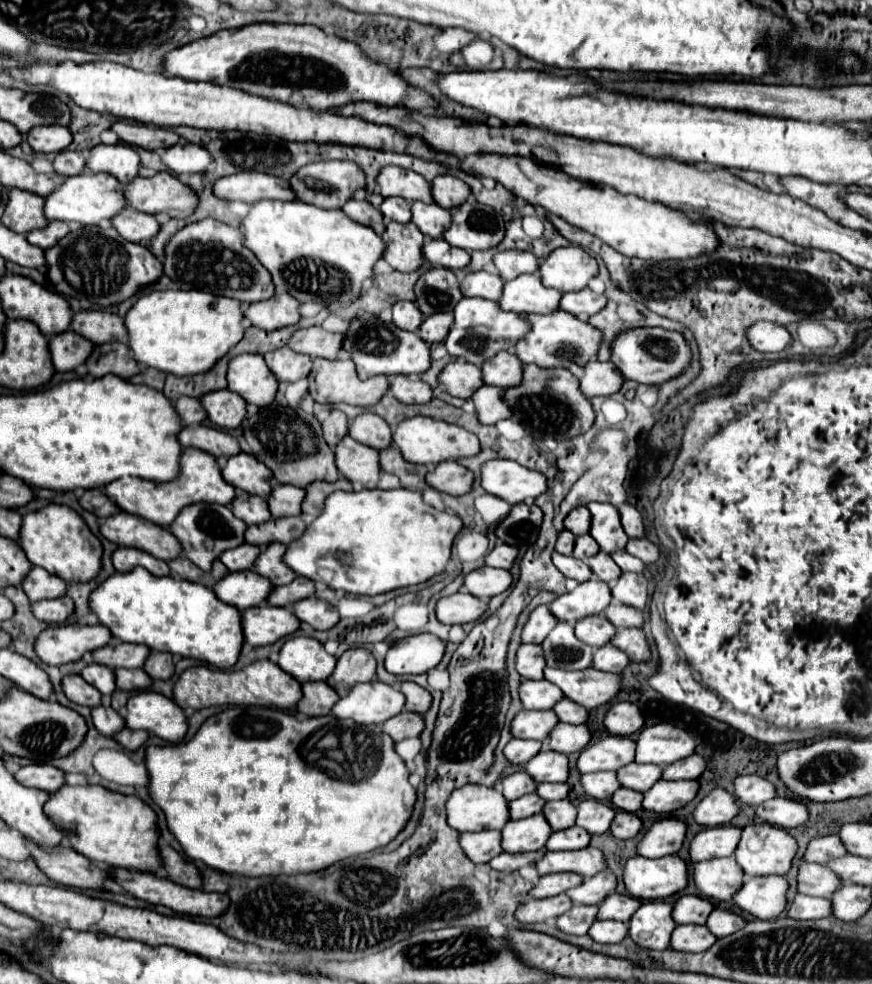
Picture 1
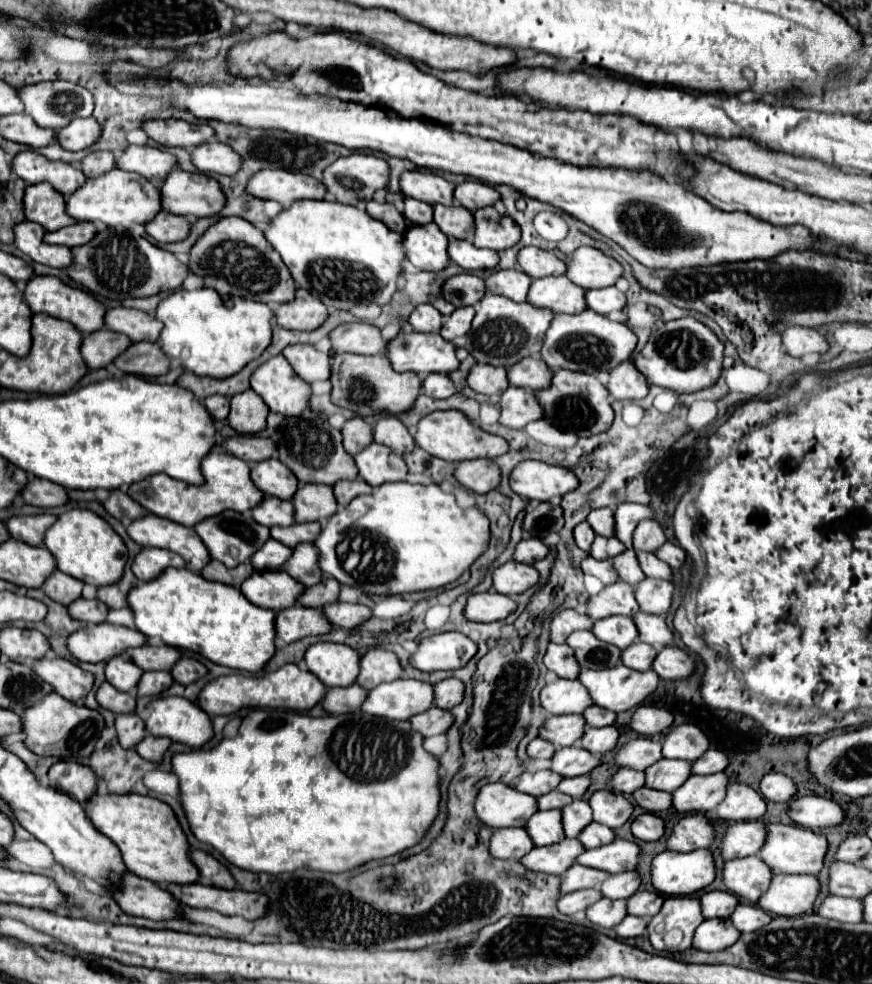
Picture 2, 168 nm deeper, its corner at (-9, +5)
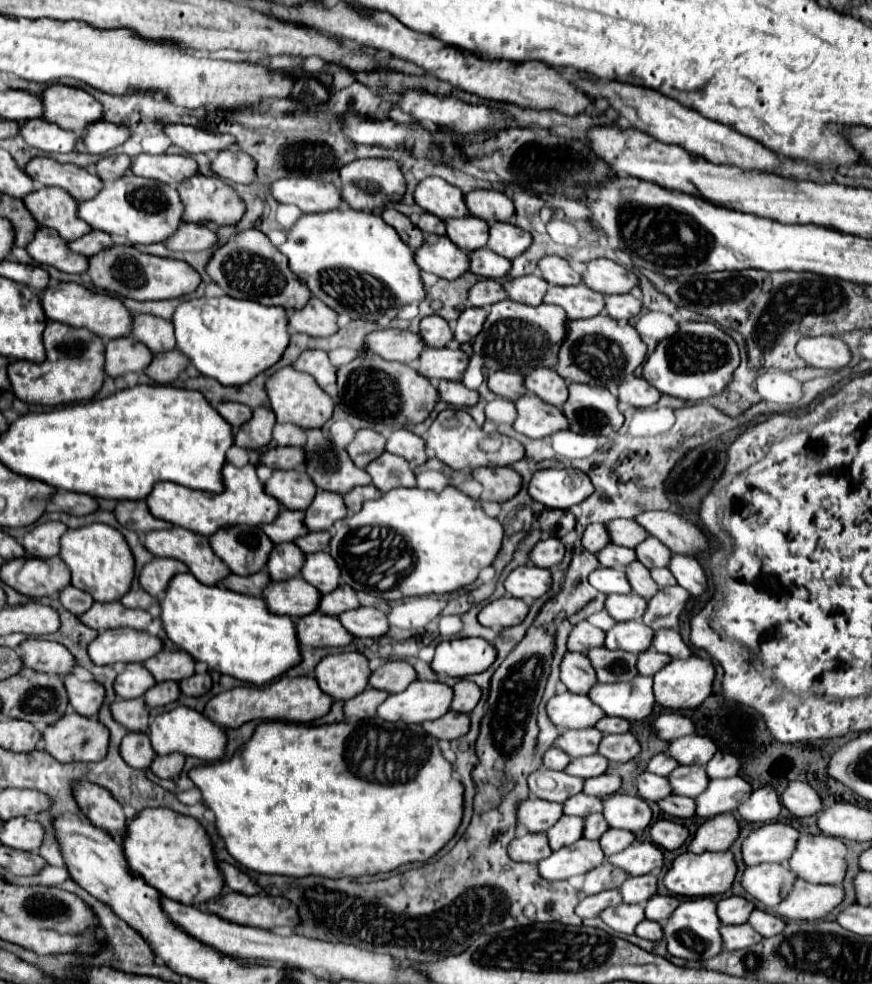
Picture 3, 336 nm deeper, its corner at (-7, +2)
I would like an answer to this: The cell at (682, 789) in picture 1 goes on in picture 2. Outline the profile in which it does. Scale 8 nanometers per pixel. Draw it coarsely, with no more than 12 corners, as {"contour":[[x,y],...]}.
{"contour":[[724,772],[690,776],[672,792],[678,812],[708,812],[724,800]]}

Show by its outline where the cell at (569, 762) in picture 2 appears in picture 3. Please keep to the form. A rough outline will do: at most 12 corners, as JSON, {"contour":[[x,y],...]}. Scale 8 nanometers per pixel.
{"contour":[[602,755],[574,759],[566,773],[576,777],[598,777],[608,769]]}

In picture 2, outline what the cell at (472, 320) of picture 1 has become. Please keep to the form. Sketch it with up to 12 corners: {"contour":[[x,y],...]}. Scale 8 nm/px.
{"contour":[[486,294],[464,348],[480,364],[540,354],[552,310]]}

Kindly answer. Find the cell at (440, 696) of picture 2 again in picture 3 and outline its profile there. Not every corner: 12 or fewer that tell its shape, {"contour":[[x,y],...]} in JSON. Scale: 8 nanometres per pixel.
{"contour":[[462,679],[454,685],[452,709],[470,713],[482,697],[480,687]]}

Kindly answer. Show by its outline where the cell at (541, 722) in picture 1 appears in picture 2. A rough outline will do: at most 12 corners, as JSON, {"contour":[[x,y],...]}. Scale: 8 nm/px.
{"contour":[[580,714],[548,716],[538,734],[556,748],[580,740]]}

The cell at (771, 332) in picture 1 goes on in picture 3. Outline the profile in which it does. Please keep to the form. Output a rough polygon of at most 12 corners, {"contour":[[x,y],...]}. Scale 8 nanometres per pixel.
{"contour":[[832,335],[804,337],[798,355],[812,367],[838,371],[850,347]]}

